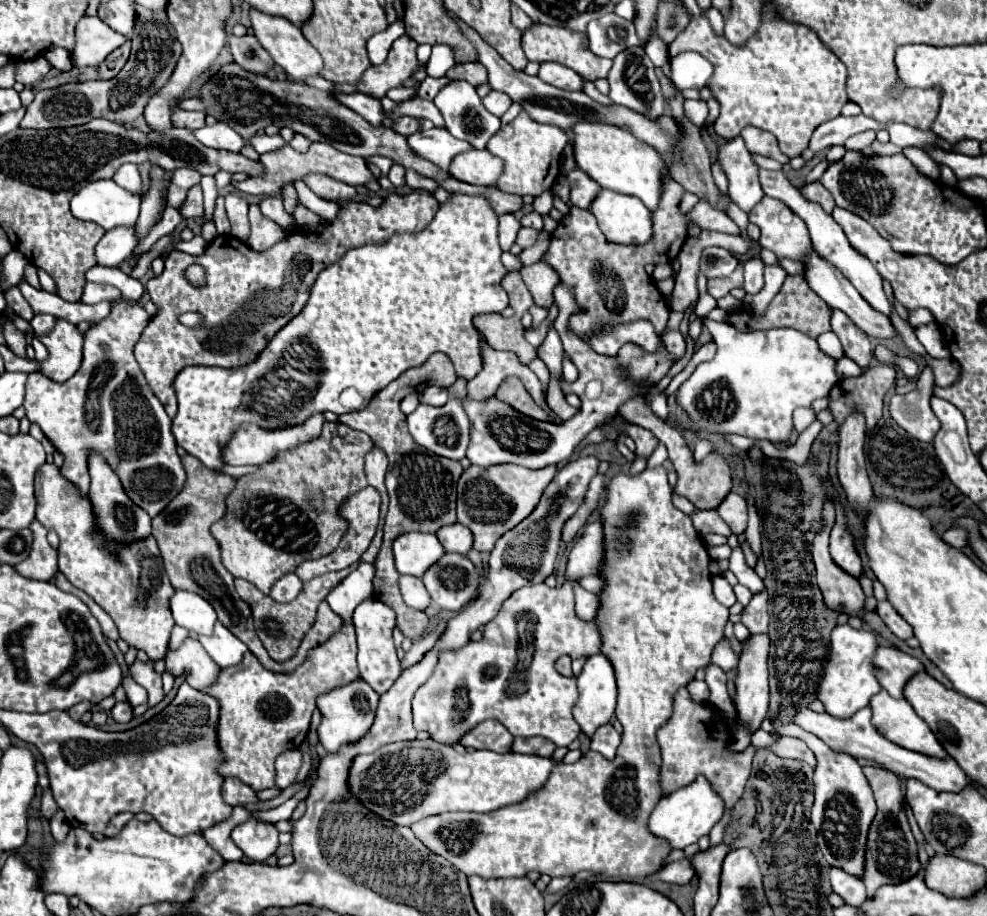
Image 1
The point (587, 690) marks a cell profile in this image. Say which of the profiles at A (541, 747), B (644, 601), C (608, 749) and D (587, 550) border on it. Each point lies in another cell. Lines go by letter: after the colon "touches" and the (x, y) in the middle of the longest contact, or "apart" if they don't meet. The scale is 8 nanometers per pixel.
A: apart
B: touches (614, 678)
C: touches (599, 728)
D: touches (573, 706)

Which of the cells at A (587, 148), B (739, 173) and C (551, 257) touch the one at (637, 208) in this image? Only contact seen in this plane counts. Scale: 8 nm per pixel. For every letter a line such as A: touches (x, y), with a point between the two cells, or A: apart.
A: touches (628, 194)
B: apart
C: touches (617, 242)

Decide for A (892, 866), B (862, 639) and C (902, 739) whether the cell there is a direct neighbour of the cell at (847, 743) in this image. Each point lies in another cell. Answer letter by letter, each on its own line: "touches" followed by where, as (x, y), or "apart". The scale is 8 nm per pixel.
A: touches (890, 770)
B: touches (846, 719)
C: touches (897, 744)

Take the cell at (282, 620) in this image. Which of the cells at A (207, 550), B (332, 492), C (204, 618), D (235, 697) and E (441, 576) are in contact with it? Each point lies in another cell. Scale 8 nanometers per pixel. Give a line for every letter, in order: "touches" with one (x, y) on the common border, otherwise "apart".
A: touches (256, 631)
B: touches (253, 584)
C: apart
D: touches (341, 580)
E: apart

